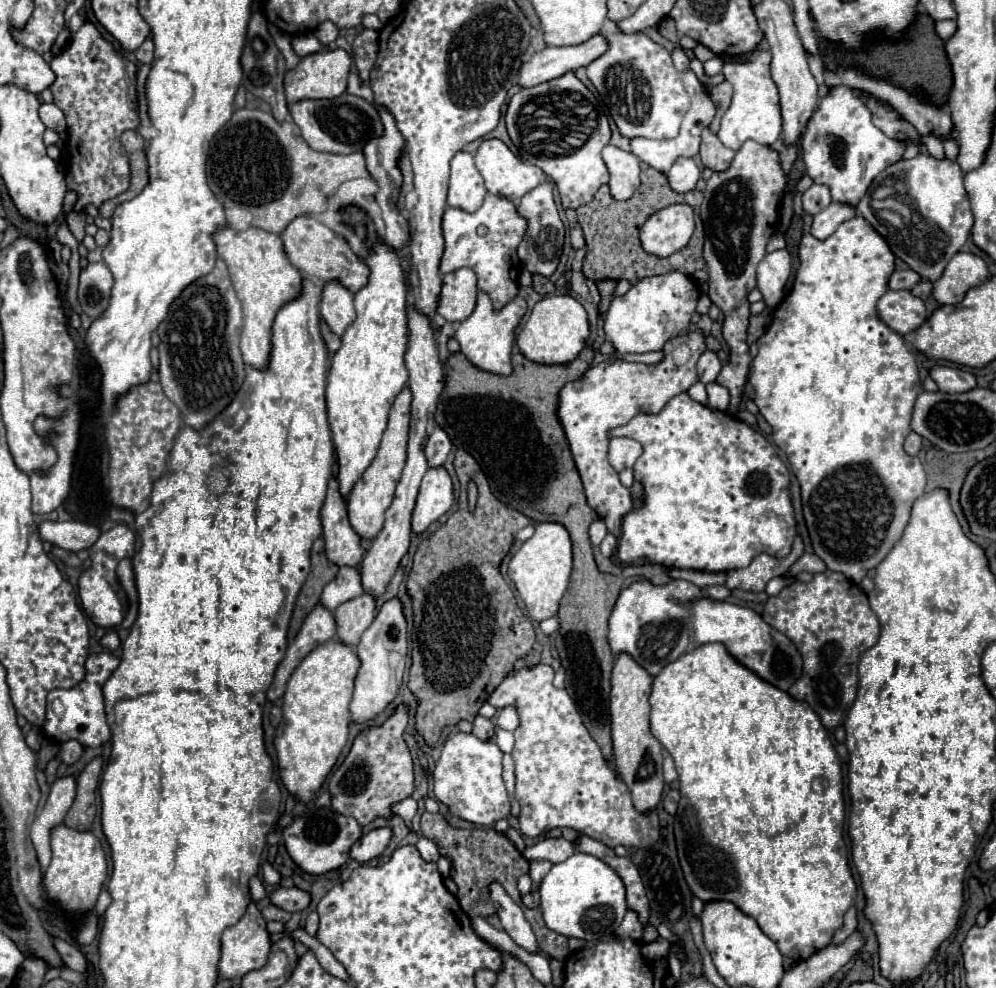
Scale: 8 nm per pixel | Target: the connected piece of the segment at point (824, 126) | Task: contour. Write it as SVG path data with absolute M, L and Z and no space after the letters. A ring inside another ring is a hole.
M839 85L829 89L827 97L819 101L815 115L805 129L801 149L807 175L813 179L813 183L827 185L833 201L857 207L871 181L883 169L901 159L905 145L891 141L873 125L871 111L863 103L859 89Z

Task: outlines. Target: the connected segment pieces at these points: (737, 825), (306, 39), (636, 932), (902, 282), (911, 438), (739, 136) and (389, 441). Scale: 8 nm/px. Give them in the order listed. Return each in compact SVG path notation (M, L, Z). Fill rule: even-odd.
M703 645L697 647L679 661L673 661L659 673L659 677L653 679L653 691L649 697L651 703L651 733L653 737L671 753L675 759L675 767L679 773L681 783L681 801L679 809L675 813L675 843L677 843L677 855L683 869L683 877L695 897L699 897L703 903L709 901L729 901L745 915L753 917L759 925L759 929L777 943L779 951L789 957L791 961L799 963L809 959L813 953L825 949L833 933L843 927L843 915L853 905L853 899L857 895L857 885L849 869L847 849L843 841L843 819L845 819L845 803L843 803L843 777L841 777L841 763L833 749L829 731L821 725L819 715L803 703L793 701L785 691L775 689L773 685L767 685L767 681L755 677L749 669L743 669L729 653L723 649L723 645Z
M299 35L299 37L293 37L293 49L299 57L305 57L305 55L321 51L323 43L319 43L315 35Z
M627 911L623 923L617 927L617 931L613 933L617 939L627 939L631 937L633 941L641 941L641 935L643 935L643 925L639 923L637 919L637 913L635 911Z
M903 269L903 271L893 271L889 277L889 289L899 291L899 289L911 289L913 285L917 285L919 275L911 269Z
M909 433L907 435L907 439L905 439L905 451L909 453L909 455L917 455L919 451L921 451L921 447L923 447L923 439L917 435L917 433Z
M755 49L745 59L723 65L723 75L733 85L733 99L721 119L721 129L717 137L725 147L733 151L737 151L747 139L753 139L761 145L773 145L781 135L779 95L769 73L769 63L771 63L771 53Z
M405 387L389 413L389 423L387 429L383 433L377 457L373 459L373 463L367 467L367 471L361 475L361 479L353 485L351 493L347 495L347 505L349 505L349 521L353 525L353 529L365 537L365 539L373 539L379 529L383 527L385 521L385 511L389 509L393 495L395 495L395 487L401 479L401 471L405 467L405 459L407 459L407 437L409 437L409 421L411 421L411 389Z

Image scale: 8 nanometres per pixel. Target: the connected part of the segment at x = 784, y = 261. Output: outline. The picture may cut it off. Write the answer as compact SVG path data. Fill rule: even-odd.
M785 249L767 253L765 259L757 265L757 289L761 291L767 307L779 303L789 275L791 275L791 255Z

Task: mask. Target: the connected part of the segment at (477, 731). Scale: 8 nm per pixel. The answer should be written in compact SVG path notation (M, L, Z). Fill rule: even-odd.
M477 715L475 721L473 721L473 735L479 737L479 739L493 739L493 735L495 735L493 721Z

